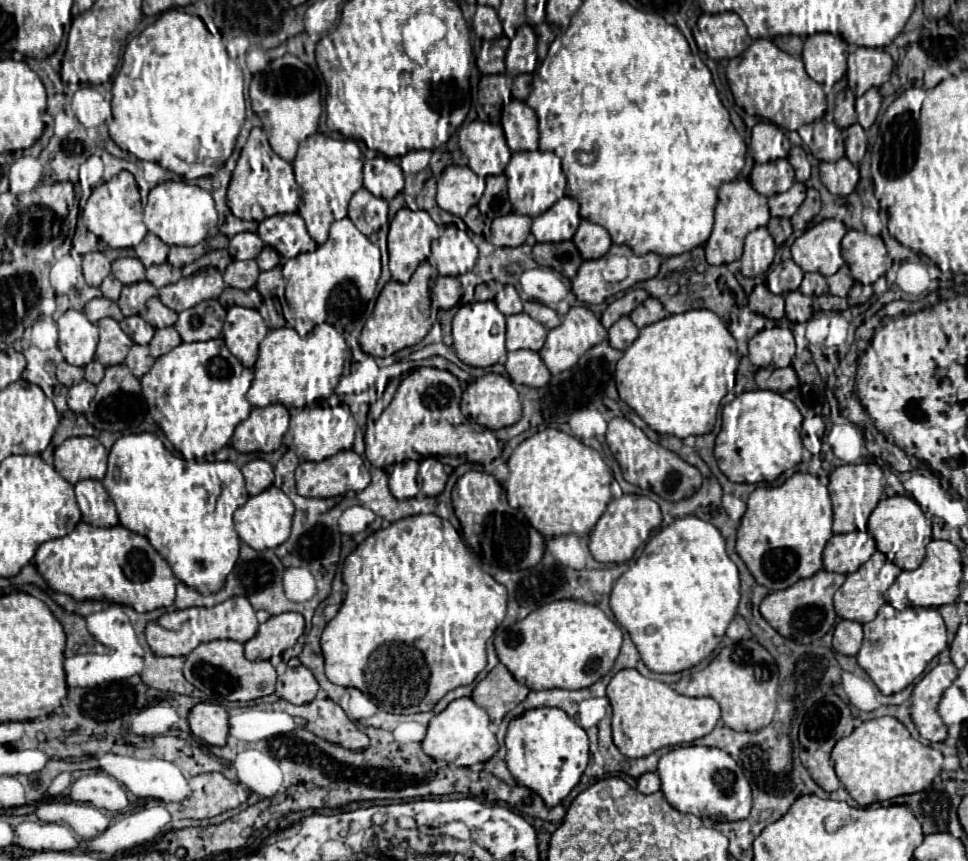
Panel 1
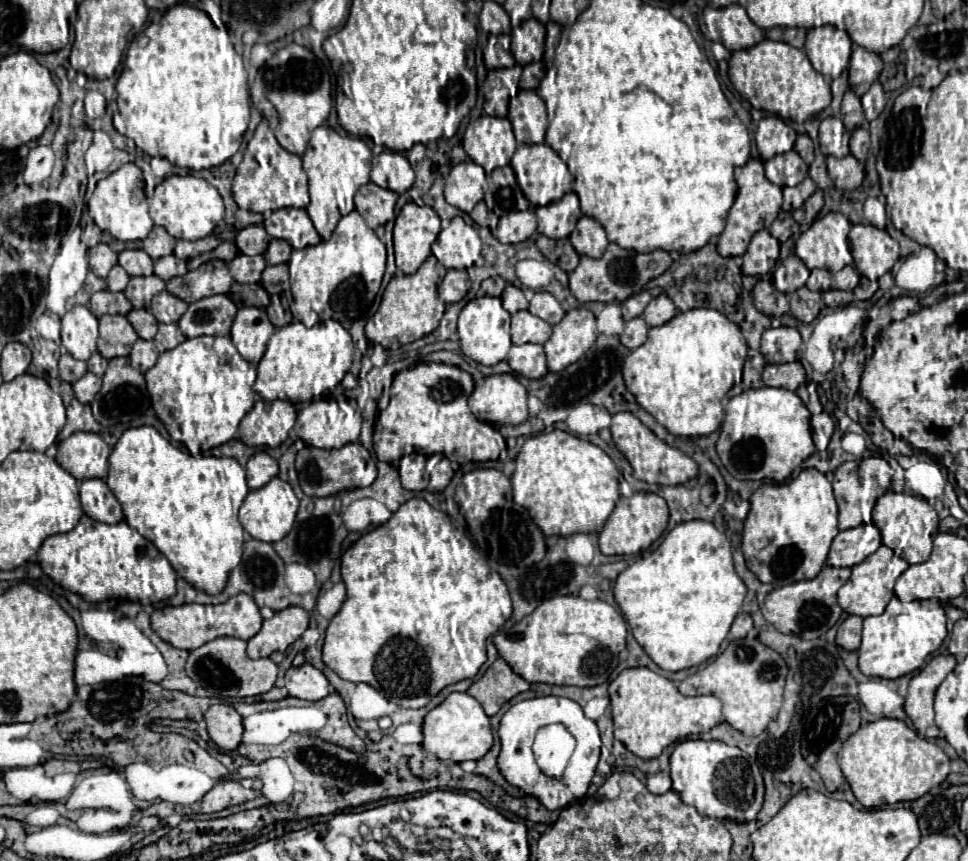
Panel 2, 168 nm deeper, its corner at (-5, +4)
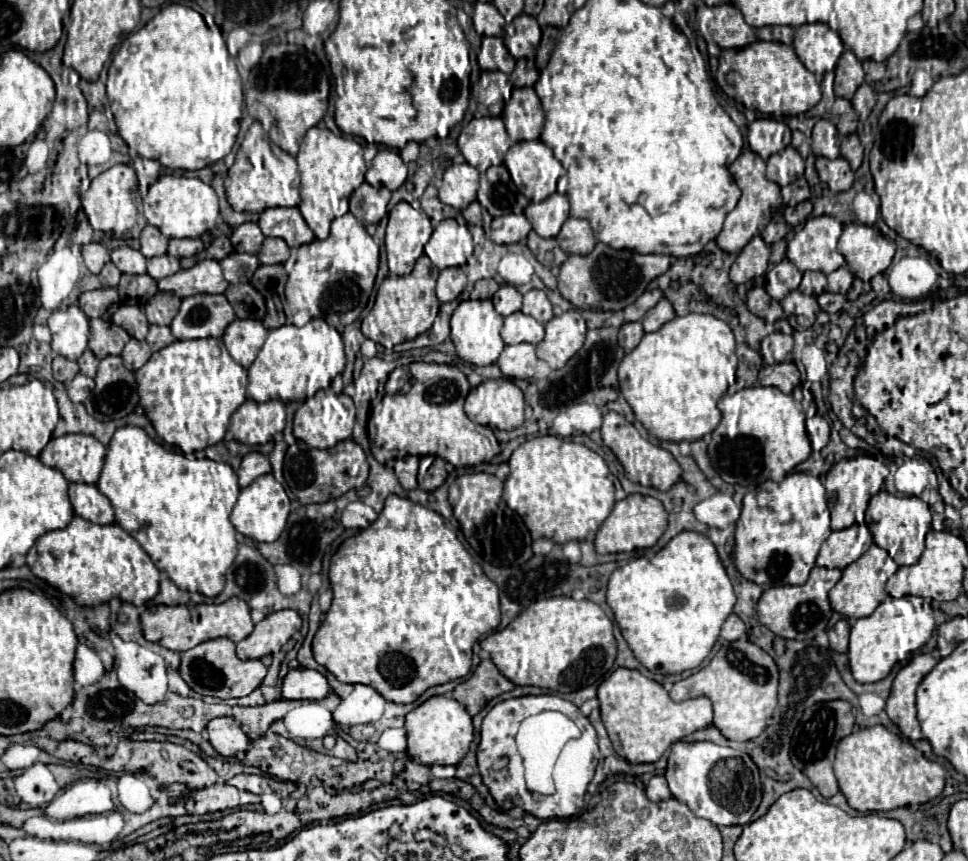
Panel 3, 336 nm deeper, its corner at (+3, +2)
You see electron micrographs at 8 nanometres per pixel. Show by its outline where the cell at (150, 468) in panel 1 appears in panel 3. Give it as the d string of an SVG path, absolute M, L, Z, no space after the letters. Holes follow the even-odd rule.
M124 426L116 430L112 442L108 444L106 462L96 486L110 500L116 514L116 524L138 540L156 568L164 570L178 588L210 598L224 590L224 574L232 566L238 552L230 512L240 494L238 476L228 464L208 458L186 458L183 453L170 451L154 442L142 428Z

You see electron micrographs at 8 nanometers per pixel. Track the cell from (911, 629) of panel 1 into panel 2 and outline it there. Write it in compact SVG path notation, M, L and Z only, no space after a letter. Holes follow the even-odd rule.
M893 597L884 614L868 616L864 620L862 644L858 648L858 666L866 676L880 676L896 680L900 676L916 672L924 660L940 648L946 638L946 614L938 600L914 600L900 602Z

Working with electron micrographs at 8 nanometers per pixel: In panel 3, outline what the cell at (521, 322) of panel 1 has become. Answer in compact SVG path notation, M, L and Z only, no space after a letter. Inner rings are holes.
M514 312L504 318L502 328L502 340L504 344L538 344L544 338L544 326L536 322L532 316L526 316L524 312Z

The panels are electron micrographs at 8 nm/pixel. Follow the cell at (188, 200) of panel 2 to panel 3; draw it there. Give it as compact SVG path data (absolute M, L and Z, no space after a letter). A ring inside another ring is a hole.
M160 176L144 198L144 218L166 238L198 238L218 222L218 196L200 178Z

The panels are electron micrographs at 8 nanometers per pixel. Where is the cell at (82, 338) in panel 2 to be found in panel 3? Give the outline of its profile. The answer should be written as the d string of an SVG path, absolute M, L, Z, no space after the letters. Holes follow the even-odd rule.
M78 306L54 310L48 318L48 328L52 332L52 350L56 354L68 360L78 360L88 348L89 318Z

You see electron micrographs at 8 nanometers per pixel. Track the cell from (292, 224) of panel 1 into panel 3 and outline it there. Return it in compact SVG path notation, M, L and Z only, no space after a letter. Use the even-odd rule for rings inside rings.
M266 208L260 214L258 224L264 236L284 238L290 248L298 248L314 240L314 232L308 230L298 208Z

